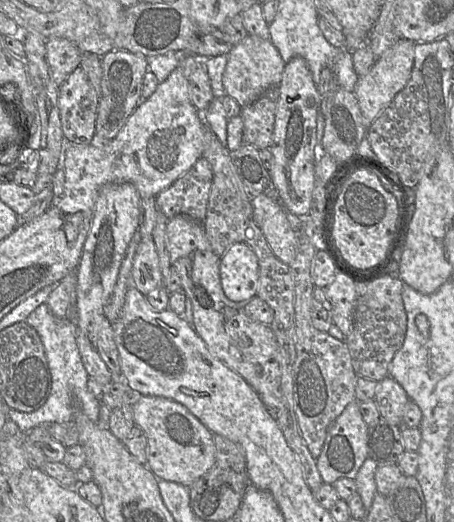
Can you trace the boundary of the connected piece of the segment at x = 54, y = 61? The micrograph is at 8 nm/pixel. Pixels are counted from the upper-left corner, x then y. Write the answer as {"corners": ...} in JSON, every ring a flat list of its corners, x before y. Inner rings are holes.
{"corners":[[48,38,46,60,50,75,59,87,80,65,83,52,71,41,64,38]]}

